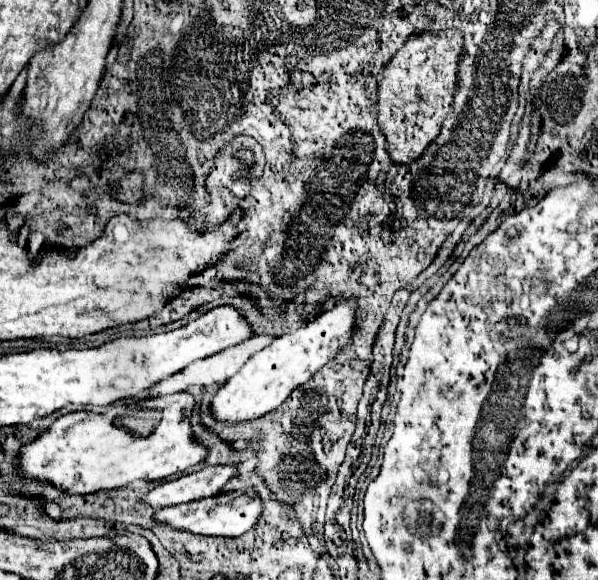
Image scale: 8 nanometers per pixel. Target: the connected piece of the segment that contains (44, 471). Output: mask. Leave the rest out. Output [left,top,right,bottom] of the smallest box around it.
[18,392,206,494]

